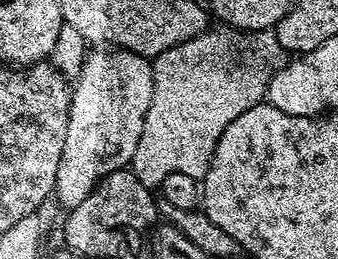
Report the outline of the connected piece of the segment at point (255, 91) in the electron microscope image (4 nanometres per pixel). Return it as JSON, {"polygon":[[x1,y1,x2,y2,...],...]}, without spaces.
{"polygon":[[229,30,213,31,200,32,195,38,160,52,152,61,151,106,131,165,131,171,147,189,156,189,171,172,204,181,223,130,243,110,262,103,267,81,278,67,276,56,282,55,283,49,276,35,264,31,236,36]]}

